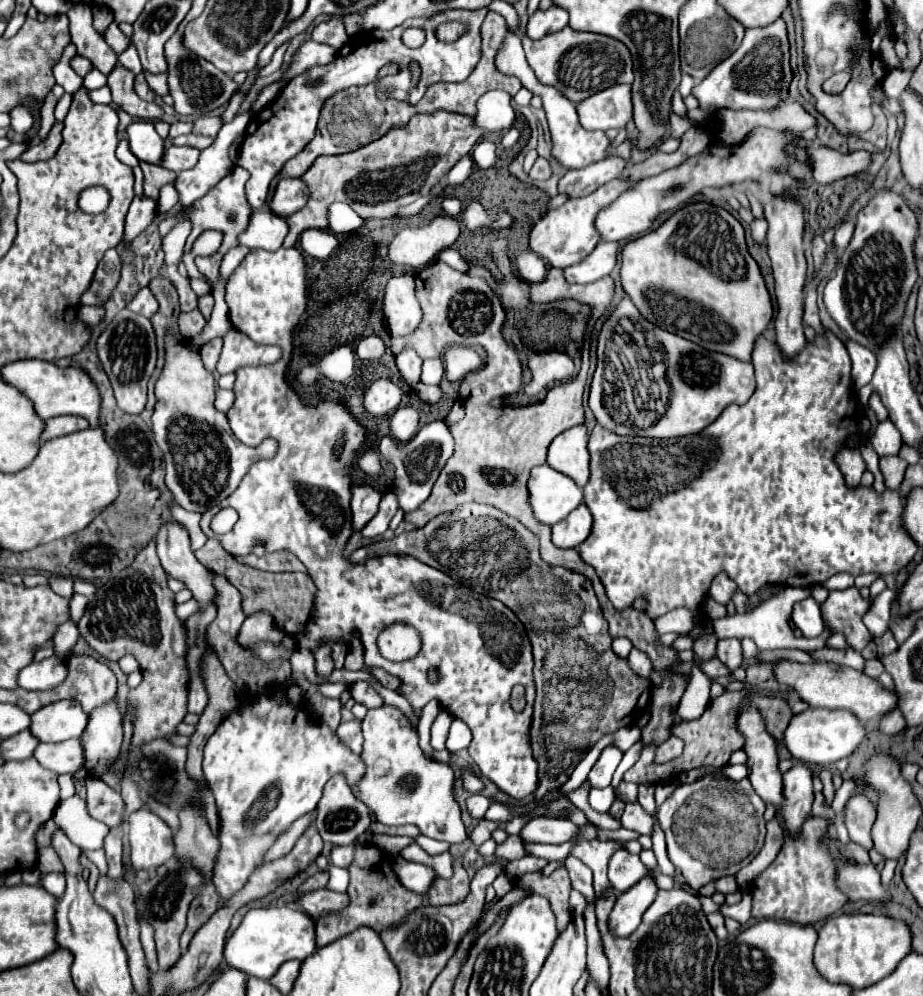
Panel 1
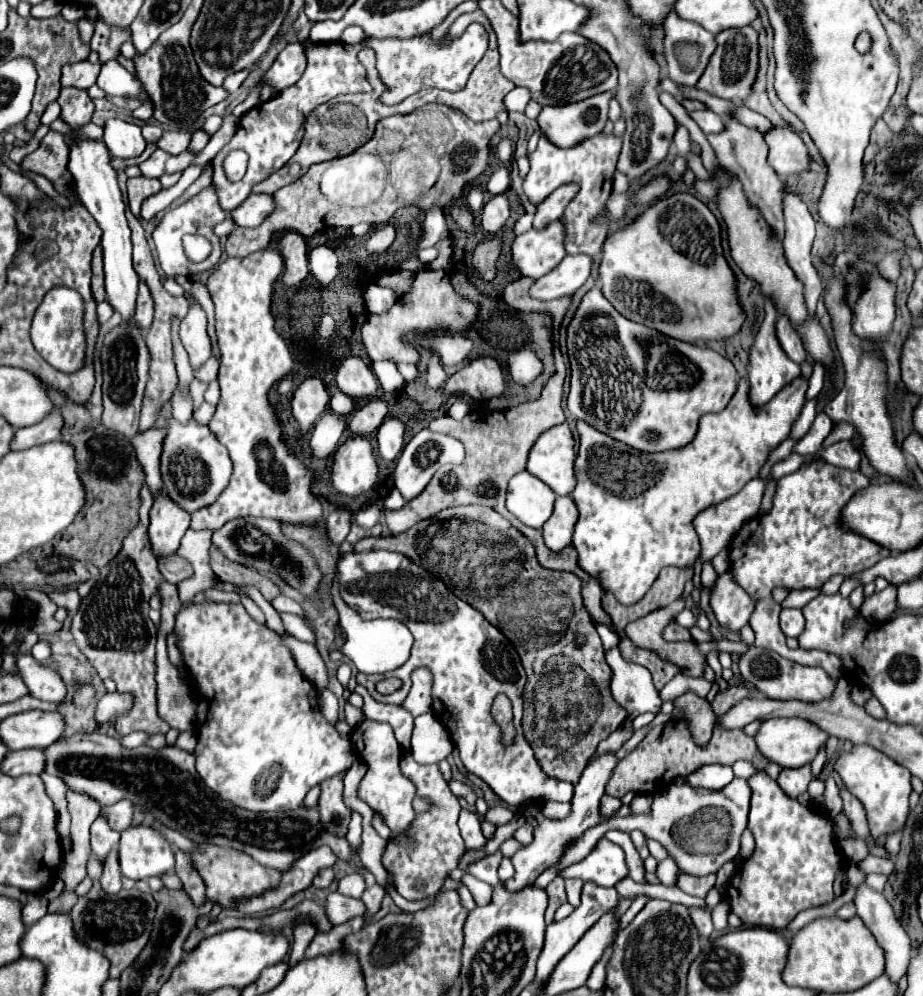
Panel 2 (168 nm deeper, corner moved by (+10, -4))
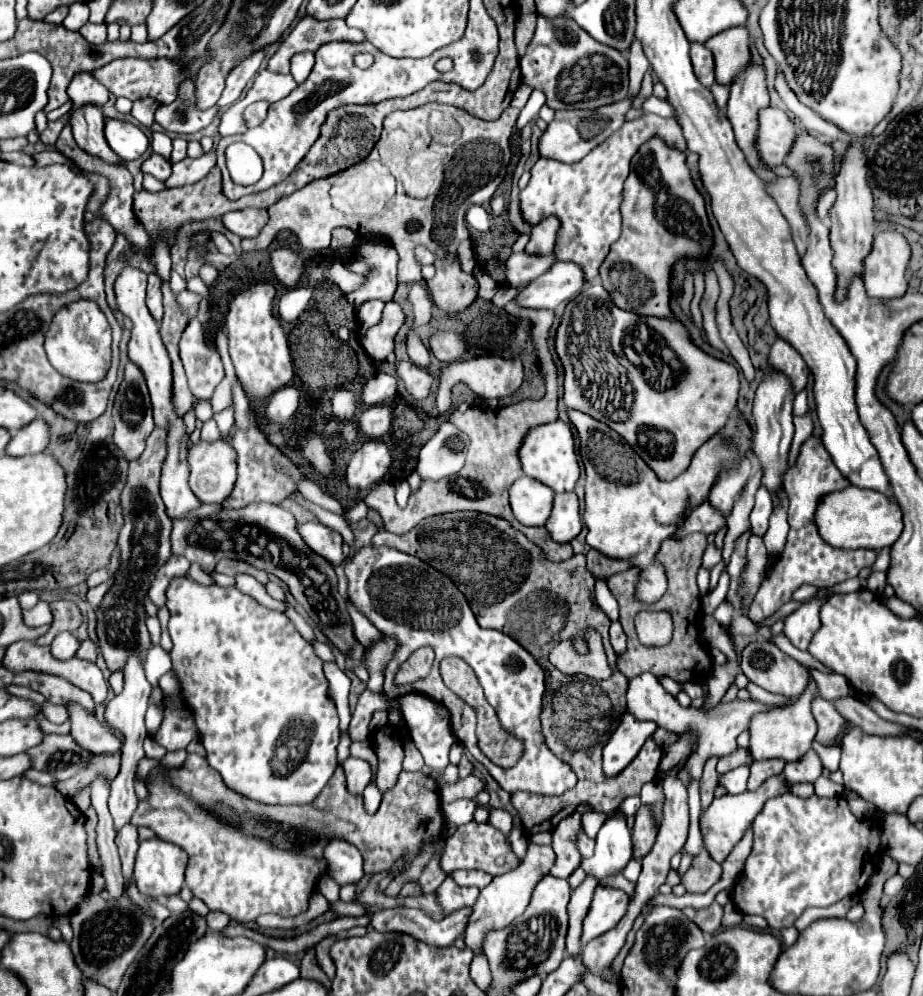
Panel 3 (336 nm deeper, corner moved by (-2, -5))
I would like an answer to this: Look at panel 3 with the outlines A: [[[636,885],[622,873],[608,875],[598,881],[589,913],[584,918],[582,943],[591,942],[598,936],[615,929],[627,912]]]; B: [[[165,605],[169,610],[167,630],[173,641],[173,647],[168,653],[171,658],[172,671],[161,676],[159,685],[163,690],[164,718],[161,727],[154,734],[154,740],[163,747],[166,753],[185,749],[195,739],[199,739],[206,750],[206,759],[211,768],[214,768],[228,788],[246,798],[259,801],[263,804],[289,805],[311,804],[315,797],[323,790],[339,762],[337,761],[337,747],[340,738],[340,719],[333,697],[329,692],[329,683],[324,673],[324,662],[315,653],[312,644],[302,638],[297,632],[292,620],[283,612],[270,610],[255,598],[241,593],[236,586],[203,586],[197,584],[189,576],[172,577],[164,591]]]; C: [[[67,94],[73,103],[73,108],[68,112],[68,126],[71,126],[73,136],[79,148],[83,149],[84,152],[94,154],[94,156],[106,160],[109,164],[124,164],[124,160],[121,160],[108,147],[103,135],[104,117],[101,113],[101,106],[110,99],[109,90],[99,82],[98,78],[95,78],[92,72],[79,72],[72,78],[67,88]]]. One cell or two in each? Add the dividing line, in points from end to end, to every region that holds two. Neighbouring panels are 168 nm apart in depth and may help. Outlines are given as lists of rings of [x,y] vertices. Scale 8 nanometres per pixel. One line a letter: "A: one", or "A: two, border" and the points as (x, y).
A: two, border (598, 884), (620, 888), (630, 898)
B: two, border (171, 671), (174, 673), (179, 684), (179, 697), (193, 716), (198, 738)
C: two, border (73, 106), (82, 103), (95, 103), (100, 107)

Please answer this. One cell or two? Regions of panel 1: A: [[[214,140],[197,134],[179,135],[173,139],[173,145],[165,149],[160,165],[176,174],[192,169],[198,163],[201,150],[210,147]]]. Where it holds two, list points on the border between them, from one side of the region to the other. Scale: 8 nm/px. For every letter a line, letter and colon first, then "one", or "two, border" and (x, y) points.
A: two, border (173, 144), (195, 146), (200, 150)

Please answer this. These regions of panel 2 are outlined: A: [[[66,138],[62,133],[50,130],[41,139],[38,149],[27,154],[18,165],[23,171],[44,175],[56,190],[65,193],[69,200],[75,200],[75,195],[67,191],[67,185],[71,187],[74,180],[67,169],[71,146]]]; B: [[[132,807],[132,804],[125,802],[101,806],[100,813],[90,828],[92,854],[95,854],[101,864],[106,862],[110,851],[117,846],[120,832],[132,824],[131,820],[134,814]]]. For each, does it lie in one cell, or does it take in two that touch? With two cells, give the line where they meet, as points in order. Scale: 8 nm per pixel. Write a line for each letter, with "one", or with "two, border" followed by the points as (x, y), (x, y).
A: one
B: two, border (98, 816), (101, 815), (109, 826), (119, 832)

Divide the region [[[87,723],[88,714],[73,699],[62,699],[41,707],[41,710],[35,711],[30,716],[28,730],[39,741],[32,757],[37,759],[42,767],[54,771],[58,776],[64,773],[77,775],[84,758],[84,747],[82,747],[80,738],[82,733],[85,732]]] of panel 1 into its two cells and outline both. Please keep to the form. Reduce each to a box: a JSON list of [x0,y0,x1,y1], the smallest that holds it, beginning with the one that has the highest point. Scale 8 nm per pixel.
[[28,699,88,743],[33,739,84,776]]

